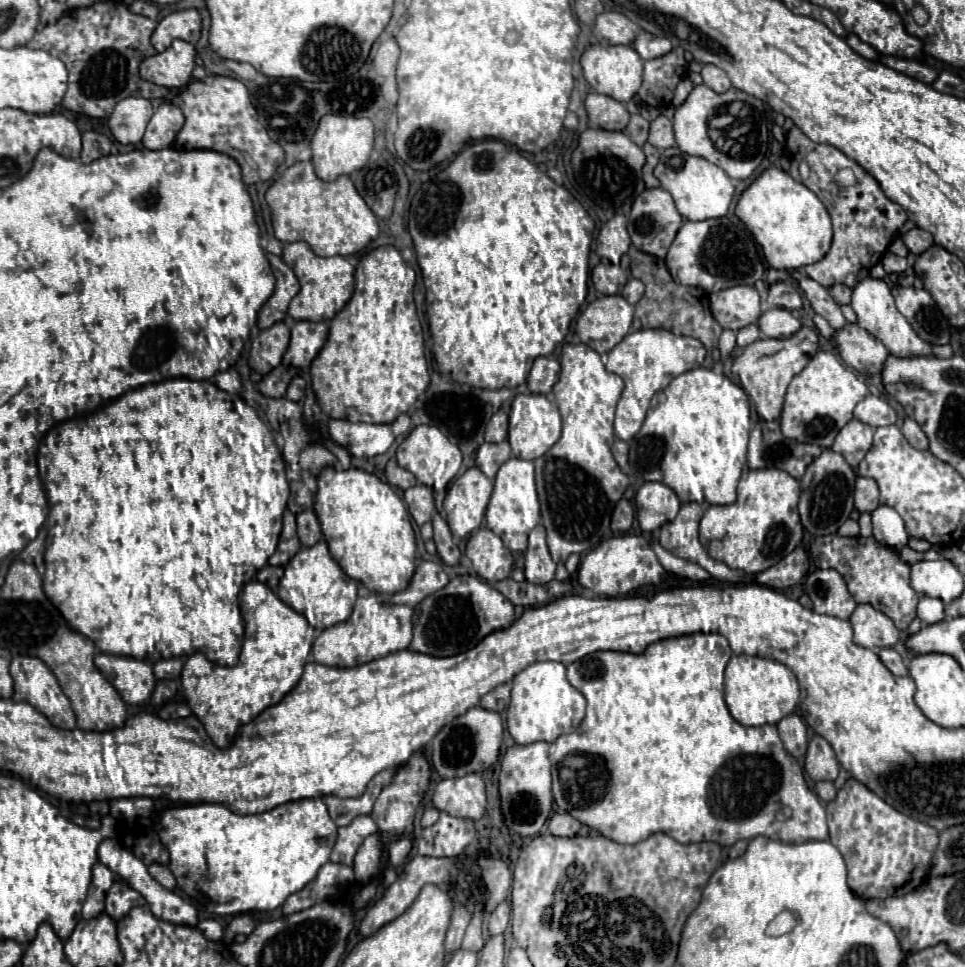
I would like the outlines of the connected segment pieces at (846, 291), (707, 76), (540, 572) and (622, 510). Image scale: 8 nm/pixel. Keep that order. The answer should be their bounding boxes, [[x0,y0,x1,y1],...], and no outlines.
[[827,284,851,304],[701,64,731,92],[525,524,555,584],[611,498,635,534]]

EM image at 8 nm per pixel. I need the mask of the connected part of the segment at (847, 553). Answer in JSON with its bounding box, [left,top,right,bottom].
[810,534,919,630]

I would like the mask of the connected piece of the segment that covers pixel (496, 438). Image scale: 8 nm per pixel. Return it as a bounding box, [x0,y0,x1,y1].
[485,410,507,442]

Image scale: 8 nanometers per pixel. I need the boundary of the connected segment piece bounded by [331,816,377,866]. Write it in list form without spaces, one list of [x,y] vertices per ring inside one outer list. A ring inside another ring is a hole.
[[[357,816],[357,820],[353,820],[351,824],[341,826],[337,832],[337,842],[335,842],[331,860],[353,866],[353,856],[357,852],[357,846],[361,844],[361,840],[365,840],[365,836],[375,832],[377,832],[377,826],[369,816]]]

